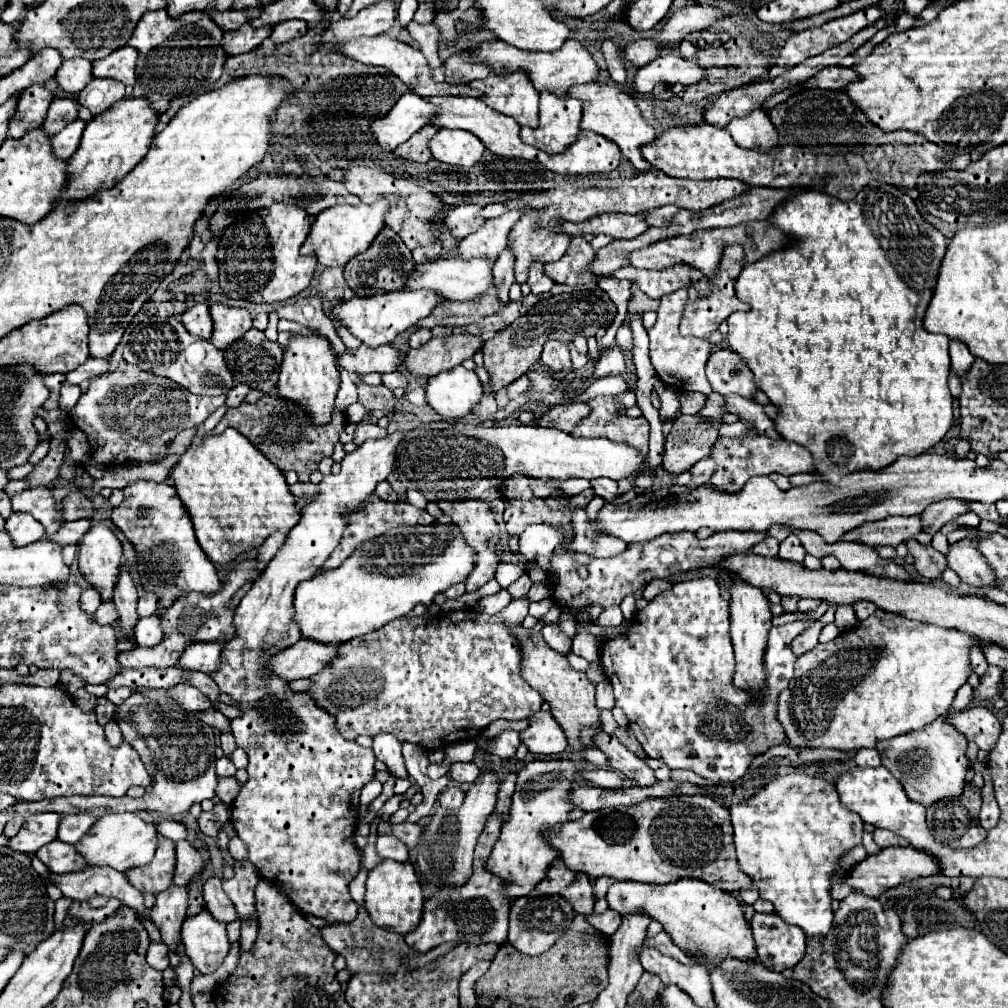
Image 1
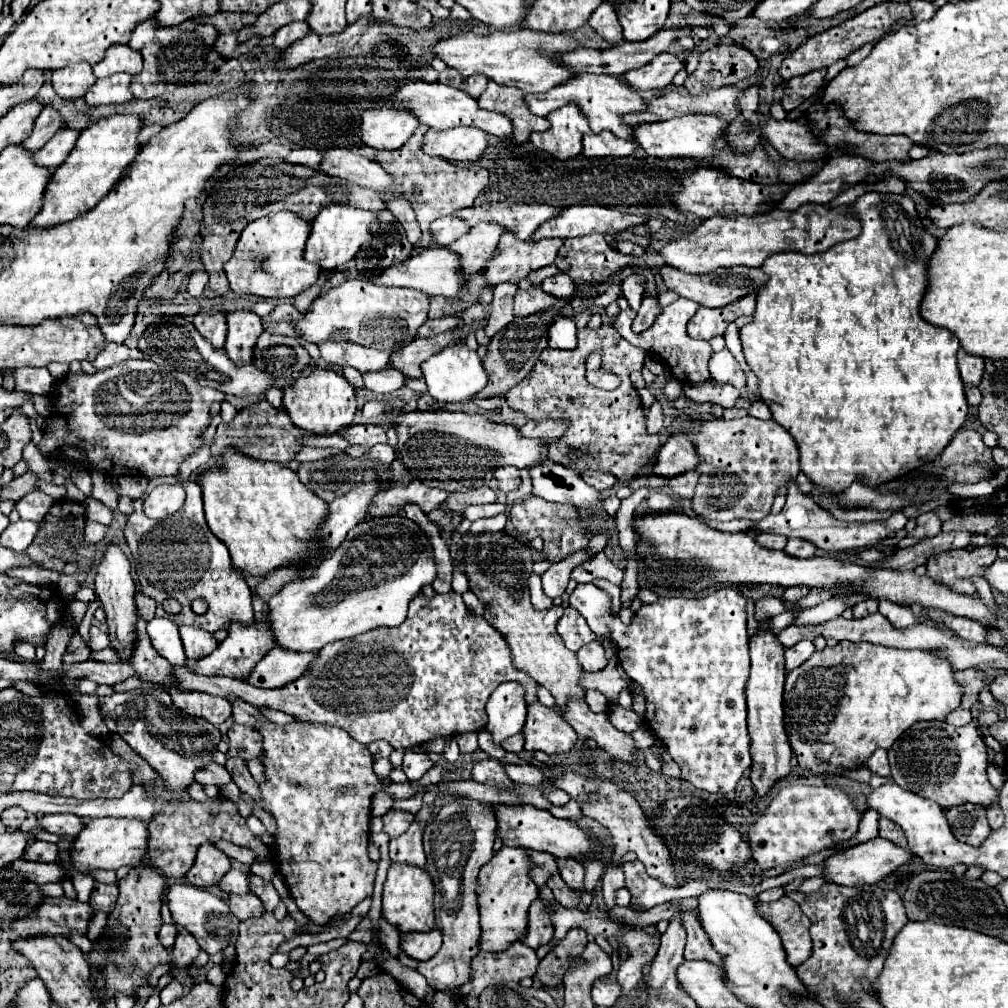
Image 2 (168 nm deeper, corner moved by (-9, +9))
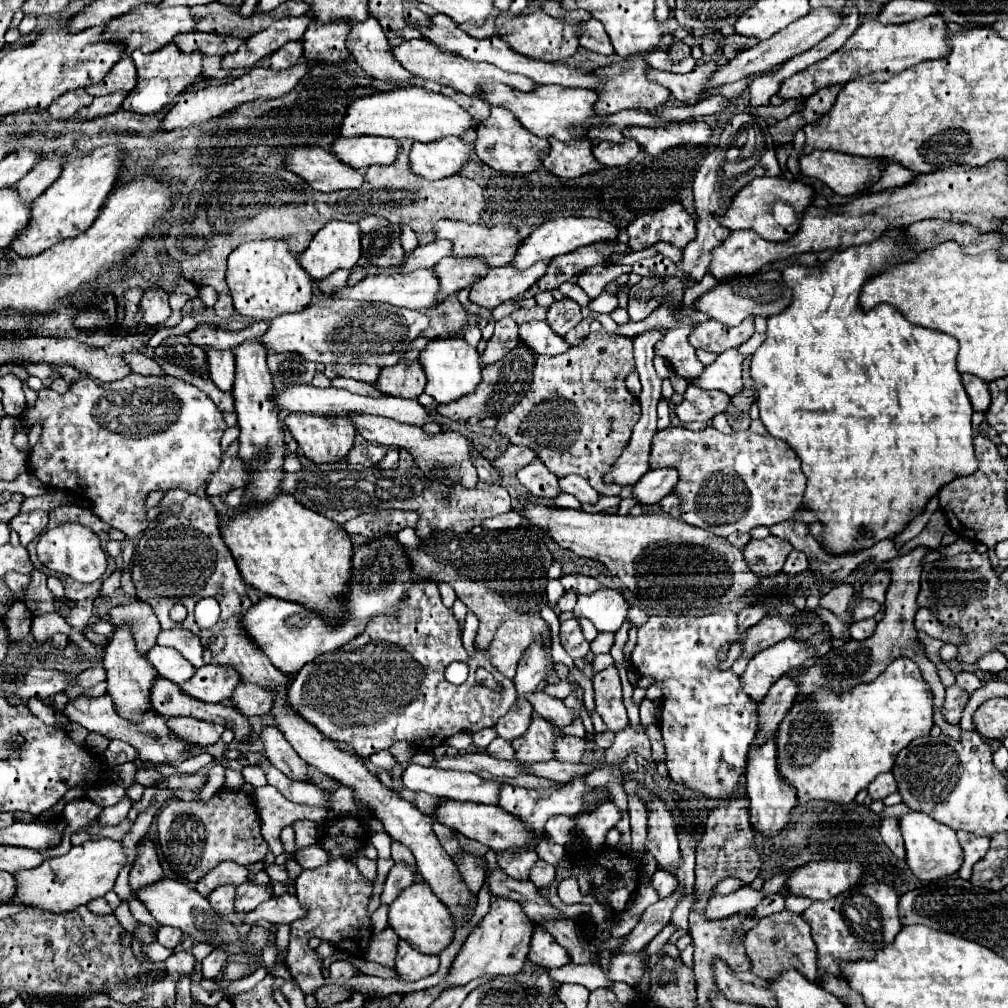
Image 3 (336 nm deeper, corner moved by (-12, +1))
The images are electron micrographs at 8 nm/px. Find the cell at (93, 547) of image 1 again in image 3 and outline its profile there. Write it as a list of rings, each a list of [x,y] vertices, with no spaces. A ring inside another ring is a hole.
[[[116,626],[112,640],[104,650],[102,664],[108,674],[108,694],[114,696],[118,712],[122,712],[122,716],[130,716],[130,720],[138,716],[138,712],[146,712],[146,708],[150,708],[150,682],[154,682],[158,672],[154,666],[150,666],[146,654],[138,650],[130,626]]]

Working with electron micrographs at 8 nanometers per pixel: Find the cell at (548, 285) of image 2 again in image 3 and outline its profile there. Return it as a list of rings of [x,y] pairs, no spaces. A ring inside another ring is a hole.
[[[564,296],[562,300],[554,300],[552,306],[548,308],[548,320],[546,322],[554,328],[554,332],[558,332],[562,336],[570,328],[574,328],[580,320],[582,320],[580,304],[568,296]]]

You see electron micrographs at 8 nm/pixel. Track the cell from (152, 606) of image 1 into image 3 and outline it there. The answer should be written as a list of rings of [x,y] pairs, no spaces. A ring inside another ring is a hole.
[[[132,600],[128,604],[116,606],[108,610],[108,616],[114,626],[118,624],[132,624],[136,644],[140,646],[142,652],[146,652],[150,646],[156,644],[156,636],[160,634],[160,624],[158,618],[154,616],[152,608],[146,602]]]

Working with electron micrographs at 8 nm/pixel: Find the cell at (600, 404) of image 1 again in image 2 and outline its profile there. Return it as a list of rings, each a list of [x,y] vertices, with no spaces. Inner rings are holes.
[[[601,324],[597,330],[583,328],[577,332],[577,340],[579,342],[575,350],[545,348],[531,374],[513,390],[509,390],[505,400],[509,408],[523,412],[527,420],[569,420],[569,430],[563,434],[559,444],[551,444],[553,462],[571,470],[607,472],[619,476],[621,482],[627,482],[635,472],[641,472],[661,448],[659,434],[649,436],[645,430],[641,398],[629,380],[631,370],[643,368],[645,350],[623,340],[611,324]],[[593,352],[601,354],[603,368],[621,378],[621,386],[617,390],[603,392],[585,380],[585,362]],[[567,446],[587,448],[591,456],[587,456],[587,460],[571,460],[565,454]]]

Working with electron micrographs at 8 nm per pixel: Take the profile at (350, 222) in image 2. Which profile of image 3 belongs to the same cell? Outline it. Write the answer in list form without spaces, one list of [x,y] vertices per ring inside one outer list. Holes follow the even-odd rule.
[[[328,220],[322,230],[312,238],[310,246],[298,256],[300,266],[314,278],[322,280],[338,268],[352,270],[360,258],[360,226],[356,222],[342,222],[342,220]]]

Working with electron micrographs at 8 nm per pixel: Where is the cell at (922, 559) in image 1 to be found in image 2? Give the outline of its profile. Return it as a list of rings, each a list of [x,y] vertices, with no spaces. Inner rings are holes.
[[[995,546],[963,548],[937,554],[927,560],[927,576],[939,584],[947,584],[953,592],[965,592],[965,596],[975,596],[973,576],[983,576],[983,572],[997,560]]]

